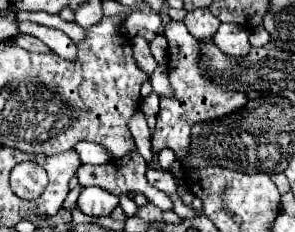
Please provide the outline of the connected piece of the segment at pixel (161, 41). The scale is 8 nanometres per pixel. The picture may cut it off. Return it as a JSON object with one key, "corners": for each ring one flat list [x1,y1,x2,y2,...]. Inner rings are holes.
{"corners":[[161,34,155,36,155,40,151,42,151,54,159,64,167,62,167,38,165,36,161,36]]}

